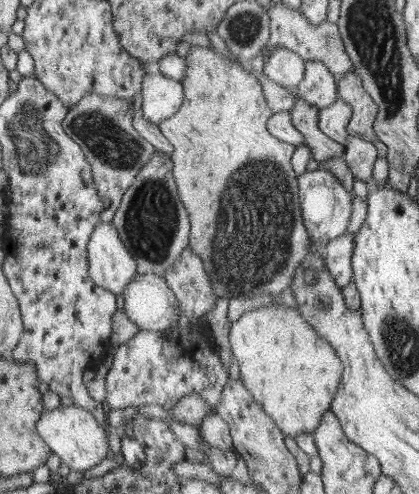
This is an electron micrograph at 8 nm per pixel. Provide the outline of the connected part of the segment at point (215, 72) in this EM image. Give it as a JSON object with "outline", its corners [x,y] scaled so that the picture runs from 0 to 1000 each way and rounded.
{"outline":[[[456,91],[442,115],[442,152],[432,166],[442,176],[442,209],[418,233],[377,255],[415,291],[415,314],[408,318],[415,362],[453,439],[449,500],[482,520],[504,577],[520,599],[599,605],[613,597],[666,597],[690,581],[709,540],[737,512],[742,484],[721,443],[711,354],[695,336],[704,298],[642,269],[635,253],[652,225],[632,200],[623,168],[580,136],[582,126],[575,132],[570,119],[561,123],[556,109],[539,115],[516,107],[508,95]]]}

